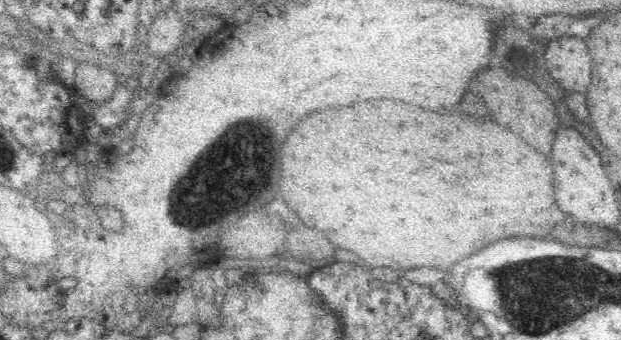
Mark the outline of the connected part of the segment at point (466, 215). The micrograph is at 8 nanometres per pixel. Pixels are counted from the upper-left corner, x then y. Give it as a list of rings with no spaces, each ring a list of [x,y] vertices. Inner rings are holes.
[[[371,100],[367,104],[357,104],[353,108],[349,106],[349,108],[341,110],[341,114],[329,110],[323,116],[323,112],[319,112],[317,116],[299,122],[295,132],[289,134],[289,138],[285,140],[285,146],[283,146],[281,176],[283,176],[281,186],[285,186],[285,190],[281,190],[281,196],[283,196],[285,204],[297,212],[300,224],[304,228],[309,228],[309,226],[317,228],[325,236],[345,236],[345,238],[327,239],[337,246],[342,256],[352,257],[373,271],[388,275],[406,273],[409,266],[413,266],[413,268],[417,268],[417,266],[435,266],[435,268],[443,268],[446,272],[451,270],[459,260],[467,258],[469,254],[475,254],[477,250],[485,248],[487,244],[493,244],[495,240],[513,238],[513,236],[515,238],[517,236],[543,238],[543,236],[549,234],[549,230],[557,222],[565,220],[565,214],[555,206],[555,200],[553,200],[553,168],[549,166],[549,160],[545,156],[541,156],[539,152],[535,152],[523,138],[519,138],[513,132],[503,130],[501,126],[497,126],[497,124],[493,124],[489,120],[475,120],[475,118],[471,118],[467,114],[459,114],[459,124],[457,124],[455,122],[455,114],[427,112],[427,110],[421,110],[421,108],[413,106],[413,104],[393,102],[393,100]],[[459,146],[467,146],[467,152],[461,154]]]

